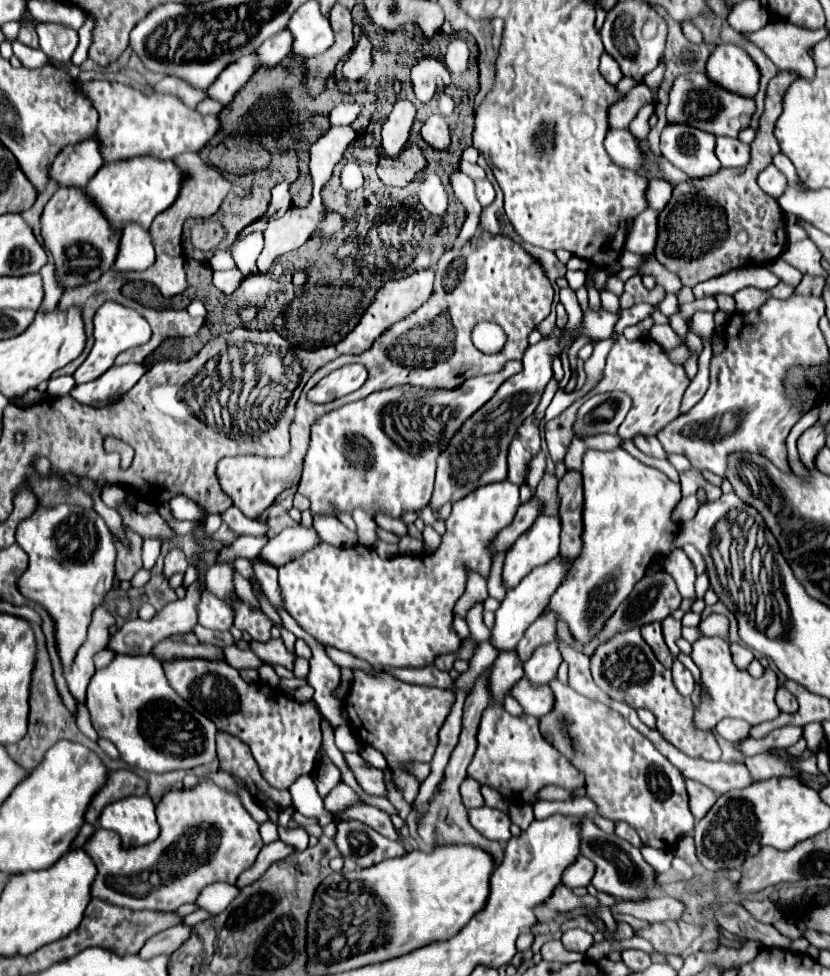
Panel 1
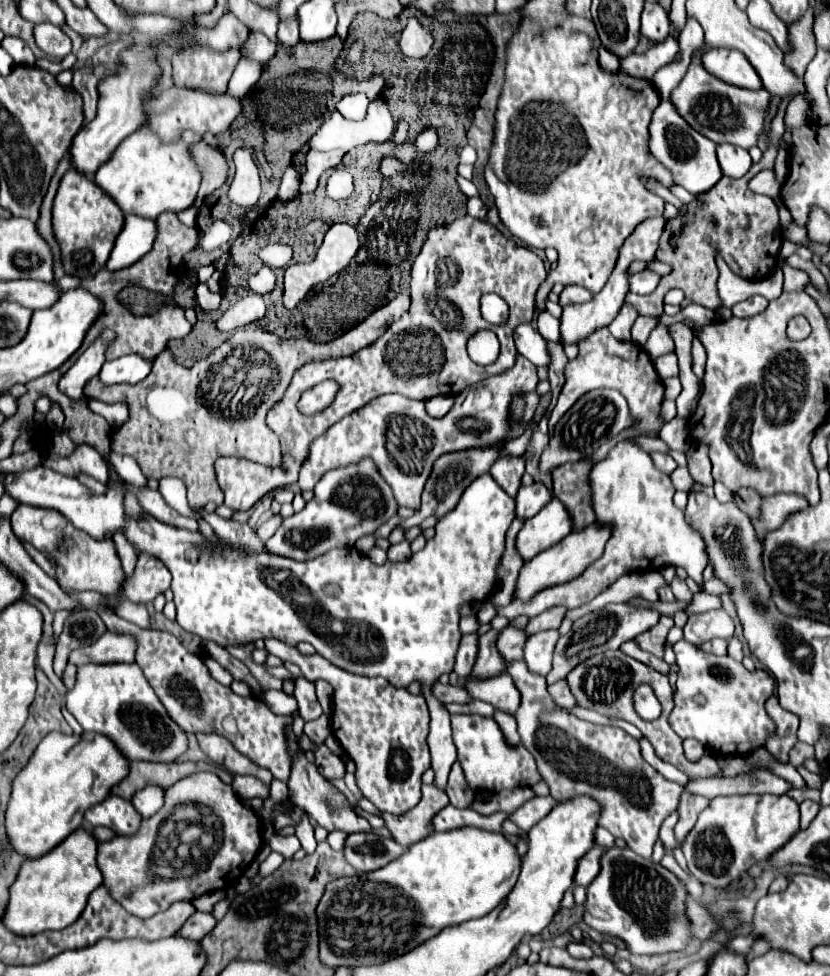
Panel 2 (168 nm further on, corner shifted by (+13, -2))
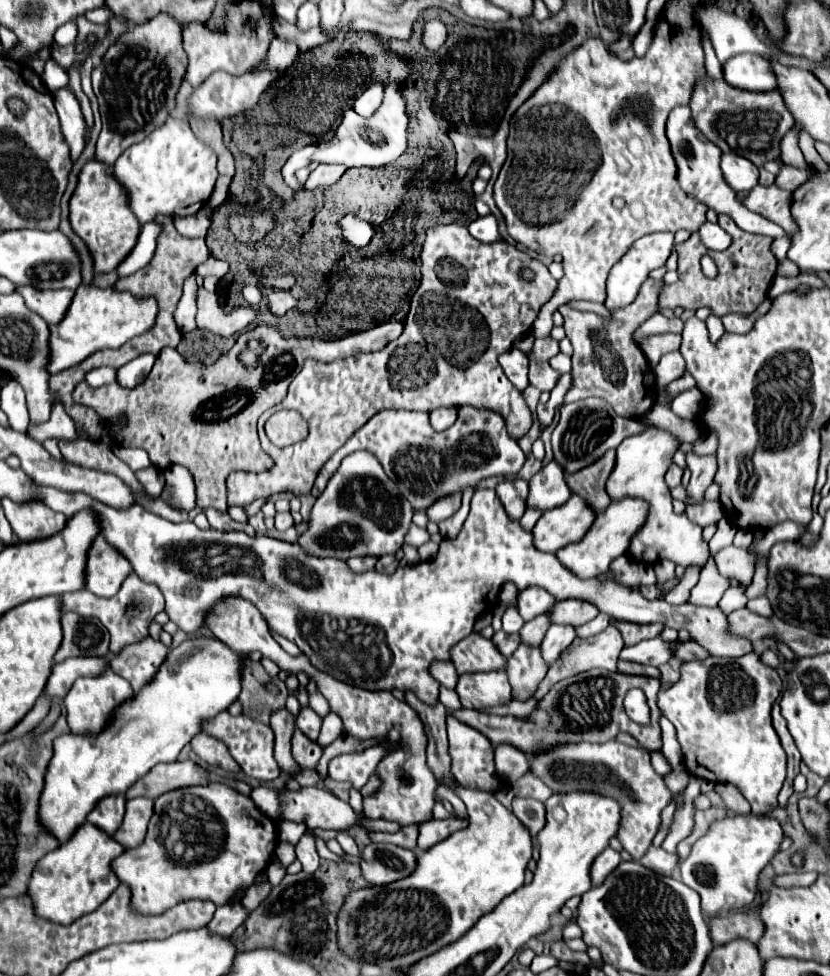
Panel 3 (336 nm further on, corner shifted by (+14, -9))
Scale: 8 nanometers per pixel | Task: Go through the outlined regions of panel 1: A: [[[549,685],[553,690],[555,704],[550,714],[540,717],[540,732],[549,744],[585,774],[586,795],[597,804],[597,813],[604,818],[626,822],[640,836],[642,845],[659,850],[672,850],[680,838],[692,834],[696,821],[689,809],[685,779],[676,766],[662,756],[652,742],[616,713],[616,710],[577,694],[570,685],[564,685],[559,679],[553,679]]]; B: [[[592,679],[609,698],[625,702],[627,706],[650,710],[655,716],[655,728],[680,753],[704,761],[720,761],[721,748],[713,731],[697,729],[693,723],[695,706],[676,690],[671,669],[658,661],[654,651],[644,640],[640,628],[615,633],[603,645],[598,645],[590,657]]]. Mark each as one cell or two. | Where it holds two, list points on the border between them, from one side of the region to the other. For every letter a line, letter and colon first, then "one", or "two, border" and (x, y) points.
A: one
B: one

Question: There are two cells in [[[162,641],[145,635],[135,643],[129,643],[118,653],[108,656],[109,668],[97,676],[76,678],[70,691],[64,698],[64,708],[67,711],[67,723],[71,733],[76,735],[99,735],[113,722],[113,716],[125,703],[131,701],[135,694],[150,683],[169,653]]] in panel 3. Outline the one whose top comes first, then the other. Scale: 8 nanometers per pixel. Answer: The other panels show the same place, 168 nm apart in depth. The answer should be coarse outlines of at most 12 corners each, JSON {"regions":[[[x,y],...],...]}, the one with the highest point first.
{"regions":[[[145,635],[108,656],[109,668],[135,694],[150,683],[169,653]],[[111,668],[76,678],[64,698],[76,735],[99,735],[135,697]]]}

